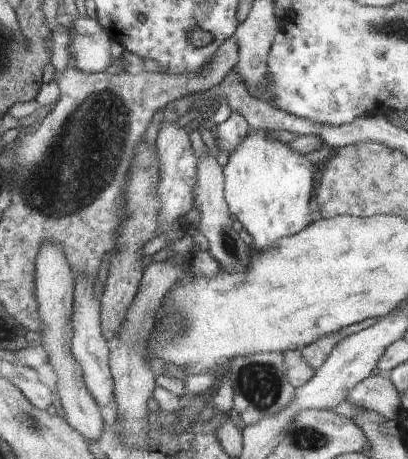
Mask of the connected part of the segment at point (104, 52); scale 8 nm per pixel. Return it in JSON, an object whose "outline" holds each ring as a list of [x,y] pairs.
{"outline":[[[102,29],[95,35],[72,34],[71,63],[86,73],[105,73],[113,63],[110,55],[109,33]]]}

